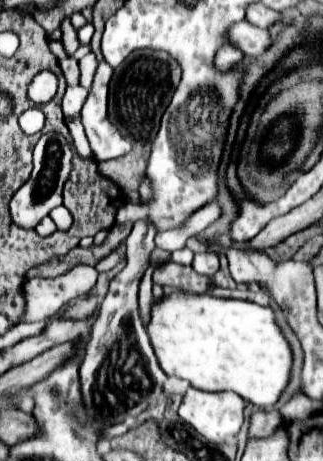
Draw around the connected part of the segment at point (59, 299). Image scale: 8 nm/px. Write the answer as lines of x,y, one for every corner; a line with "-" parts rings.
75,265
59,277
33,277
25,285
25,317
21,321
41,321
53,317
65,303
85,295
97,281
97,269
93,265

